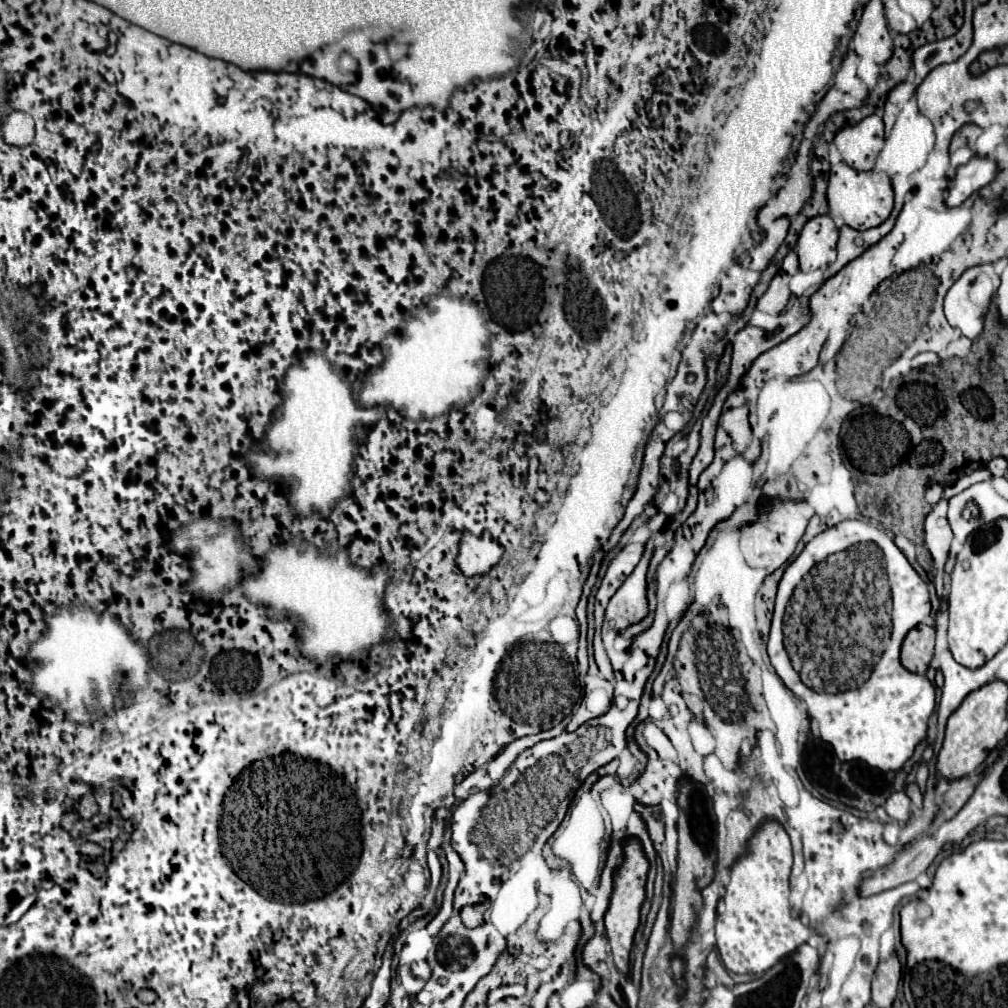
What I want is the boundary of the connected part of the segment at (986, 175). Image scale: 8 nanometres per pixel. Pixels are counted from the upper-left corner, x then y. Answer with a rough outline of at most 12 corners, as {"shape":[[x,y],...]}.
{"shape":[[973,157],[955,169],[947,207],[995,177],[995,161]]}

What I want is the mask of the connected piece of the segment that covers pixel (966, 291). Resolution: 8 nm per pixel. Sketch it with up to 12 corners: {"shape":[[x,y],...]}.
{"shape":[[993,265],[969,267],[945,297],[945,317],[965,337],[983,331],[999,287]]}

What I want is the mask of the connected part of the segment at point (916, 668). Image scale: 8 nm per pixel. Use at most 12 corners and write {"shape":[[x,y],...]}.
{"shape":[[911,629],[901,645],[901,665],[925,675],[935,631]]}

